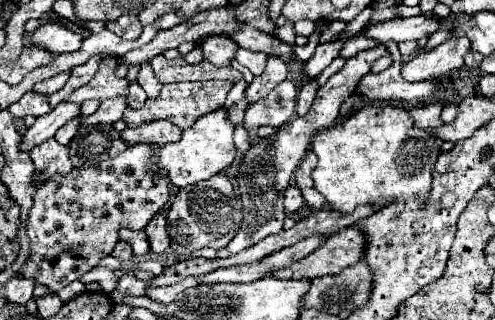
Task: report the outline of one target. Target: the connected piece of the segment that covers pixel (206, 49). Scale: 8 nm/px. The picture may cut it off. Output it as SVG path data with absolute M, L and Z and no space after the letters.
M211 35L207 37L201 49L205 59L211 61L215 67L227 67L235 59L235 53L239 47L233 41L227 41L227 37L223 35Z

